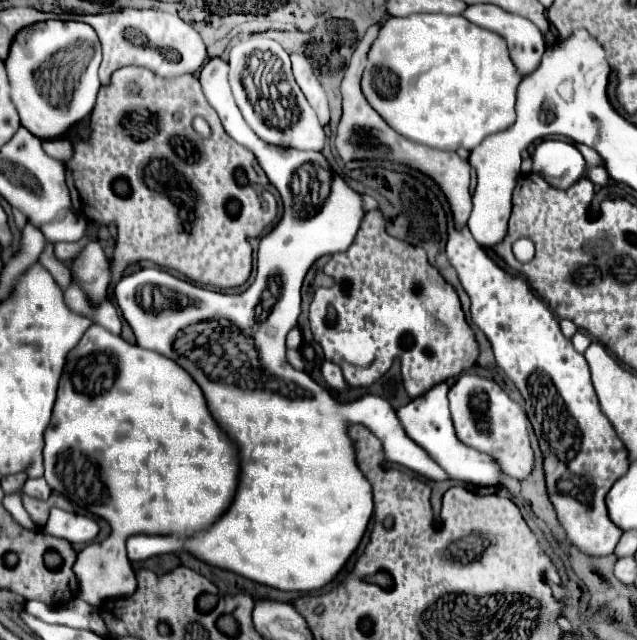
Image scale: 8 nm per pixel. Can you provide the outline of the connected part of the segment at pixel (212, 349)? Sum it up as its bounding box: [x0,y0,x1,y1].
[114,57,446,591]

